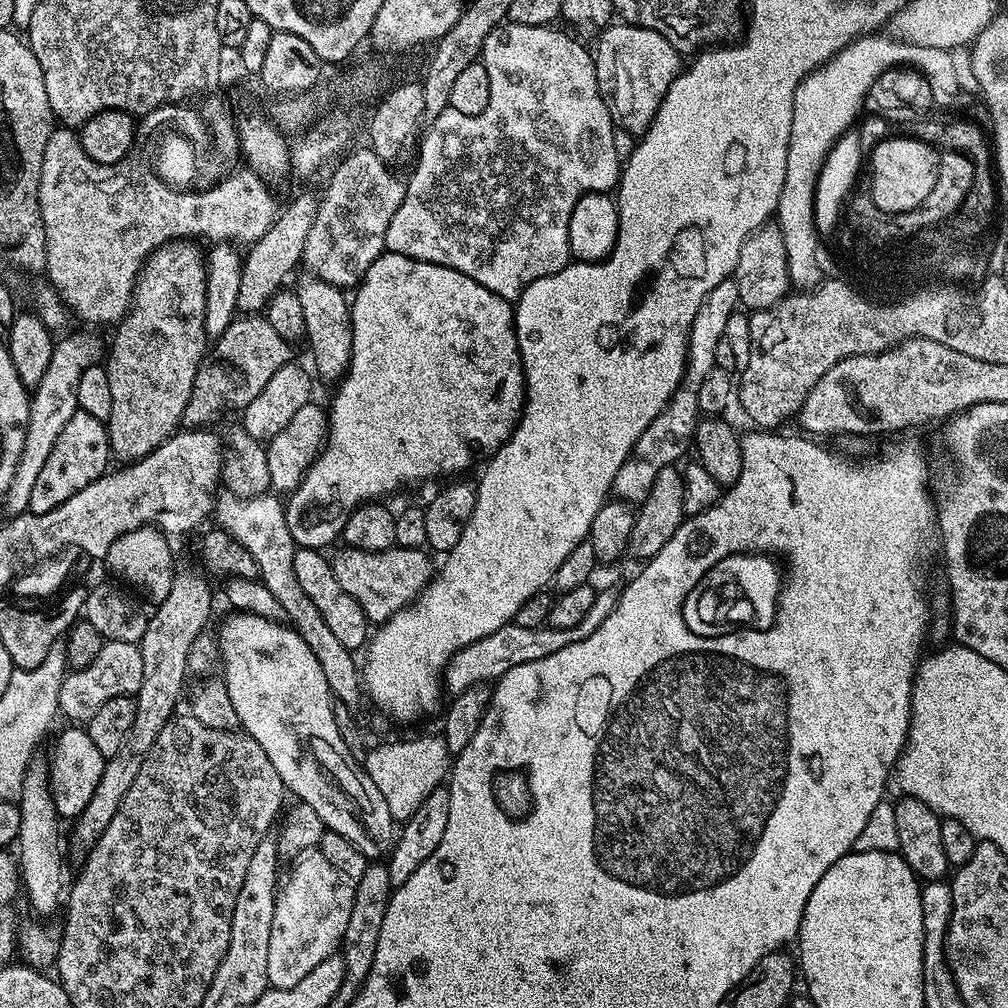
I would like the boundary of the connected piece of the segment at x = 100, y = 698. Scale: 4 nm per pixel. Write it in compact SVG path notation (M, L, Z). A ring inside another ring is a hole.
M130 642L104 643L102 650L98 650L98 658L90 662L90 666L69 671L60 687L59 711L69 716L72 722L87 722L105 702L119 696L135 697L142 686L142 654L139 647Z

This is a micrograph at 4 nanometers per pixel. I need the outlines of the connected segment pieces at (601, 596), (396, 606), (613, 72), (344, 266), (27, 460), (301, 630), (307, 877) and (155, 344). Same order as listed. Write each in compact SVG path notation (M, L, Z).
M610 588L603 591L597 591L595 602L590 606L589 613L578 624L578 626L570 626L569 628L527 628L526 626L518 626L514 622L507 624L505 628L494 630L494 634L490 634L486 638L482 638L478 642L474 642L470 646L466 646L462 650L458 650L448 661L448 667L443 669L442 684L445 689L449 688L449 693L459 694L465 692L466 689L472 688L475 684L483 684L485 682L495 682L500 677L507 674L514 666L525 664L526 662L534 662L546 658L550 654L558 654L558 650L566 650L566 646L570 646L574 642L582 642L606 620L613 612L613 608L619 600L619 593Z
M340 546L336 553L331 553L330 563L334 570L334 578L338 578L338 586L362 606L362 614L366 614L369 625L385 624L398 610L413 604L428 586L434 575L433 557L419 548L401 548L393 546L377 552Z
M612 22L599 33L599 36L600 41L597 42L596 48L594 47L596 77L600 96L606 102L612 123L617 129L625 128L628 132L643 134L648 131L652 119L656 117L656 112L664 101L664 95L672 85L672 79L681 71L681 53L677 52L674 46L670 46L670 42L662 38L662 34L658 34L652 28L640 28L637 24Z
M364 146L333 170L324 193L319 193L314 226L306 234L302 264L309 273L335 288L352 290L385 251L386 230L390 230L390 218L402 206L406 187L405 181L388 168L391 167L371 147Z
M76 332L73 336L65 335L65 340L55 341L50 354L50 366L46 366L46 374L34 385L30 396L28 413L28 429L26 442L22 446L22 458L18 458L18 466L14 478L10 478L10 486L2 497L2 504L9 517L22 516L30 506L30 493L34 491L34 482L42 466L46 466L46 458L50 458L50 450L54 450L54 442L58 442L58 434L62 434L62 426L70 422L70 418L78 410L78 381L88 368L97 367L102 360L100 344L92 336L83 336Z
M224 490L215 497L214 520L215 516L220 523L217 525L250 554L255 571L257 573L260 571L258 573L260 583L274 595L282 606L285 617L318 659L333 697L342 700L353 712L357 711L359 696L362 696L358 662L356 664L353 658L355 656L353 651L344 647L331 633L330 626L326 625L326 620L322 618L314 602L307 597L302 586L298 586L298 578L294 578L294 554L298 546L288 529L286 508L281 497L276 494L265 494L242 498Z
M319 847L306 850L302 855L295 857L292 873L288 881L283 881L279 889L276 905L274 906L274 922L270 926L270 950L266 958L266 970L268 971L268 983L274 988L293 988L318 966L326 958L337 955L338 949L344 943L346 934L346 922L350 922L350 906L352 905L353 885L347 884L326 862L326 858L320 853Z
M185 238L171 240L156 249L145 260L136 278L136 288L132 291L128 315L119 321L115 329L117 332L112 340L112 353L109 356L107 353L106 356L111 395L110 418L106 427L111 455L115 459L117 456L118 459L124 460L120 462L135 462L149 456L157 446L173 435L184 417L186 402L192 396L196 372L205 359L206 349L210 344L204 329L208 265L205 253L200 253L199 246L201 247L199 243Z

